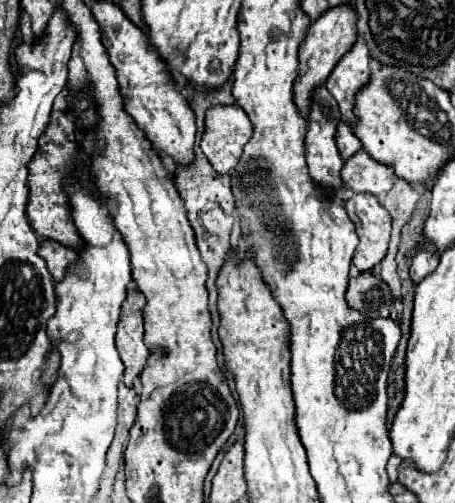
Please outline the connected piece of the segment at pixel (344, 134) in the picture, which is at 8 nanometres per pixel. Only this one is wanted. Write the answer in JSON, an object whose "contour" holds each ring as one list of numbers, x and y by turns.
{"contour":[[339,121,339,125,337,125,337,147,339,147,339,153,343,159,351,157,353,153,357,153,361,149,361,141,355,137,351,125,345,121]]}

